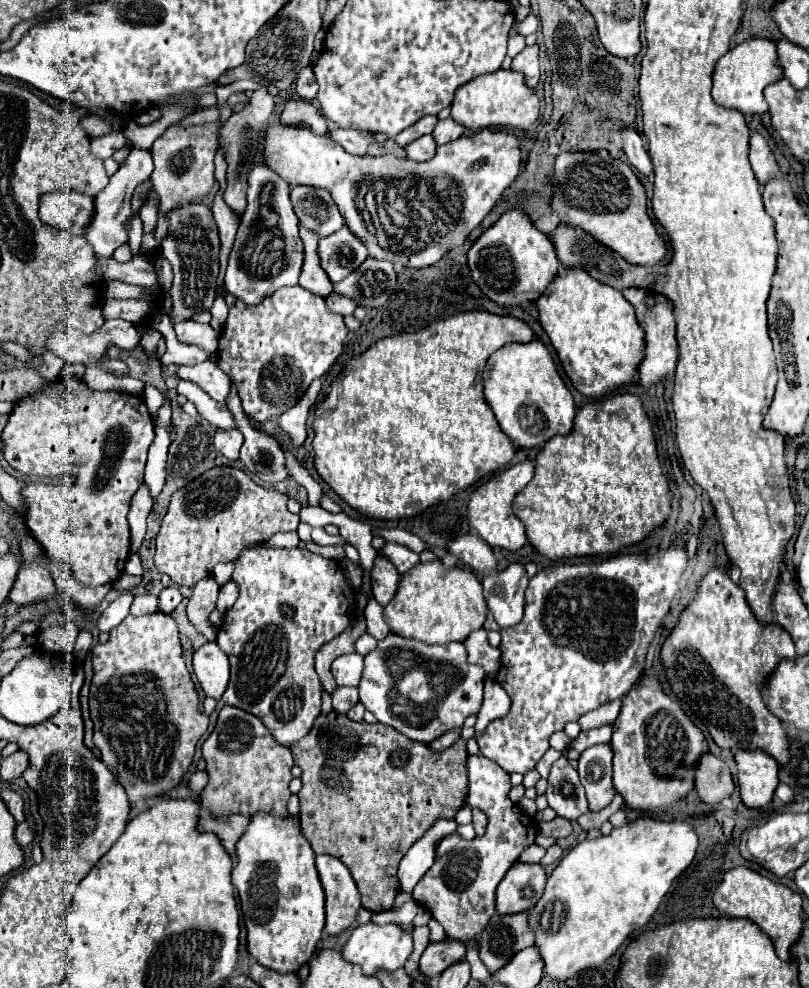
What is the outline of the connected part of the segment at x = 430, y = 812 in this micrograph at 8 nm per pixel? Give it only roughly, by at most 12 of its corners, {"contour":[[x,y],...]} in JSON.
{"contour":[[319,716],[301,832],[371,912],[467,796],[467,744]]}

